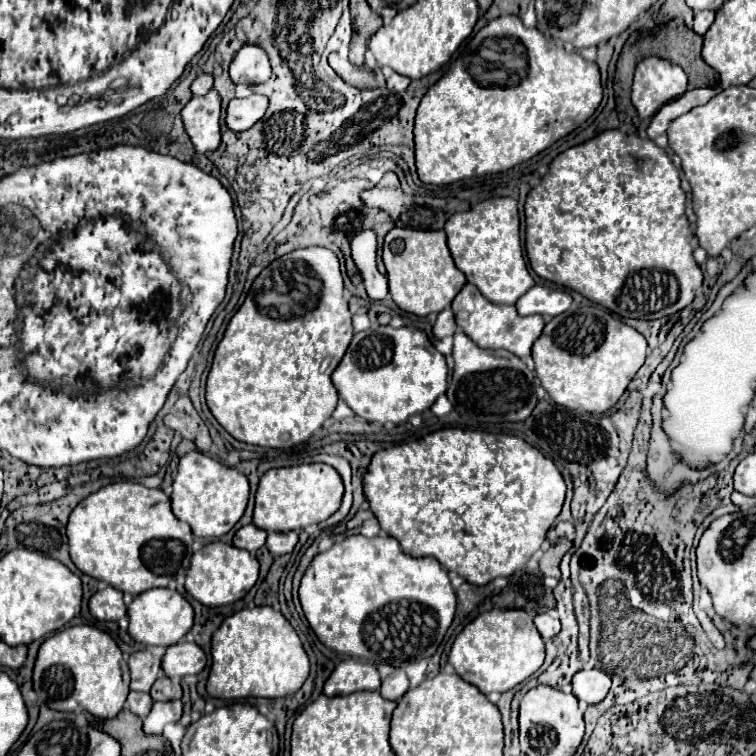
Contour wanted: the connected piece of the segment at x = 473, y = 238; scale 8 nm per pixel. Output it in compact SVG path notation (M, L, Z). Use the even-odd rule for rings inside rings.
M488 198L468 212L452 214L444 224L444 232L456 268L494 304L516 304L516 300L534 286L522 256L520 218L514 198Z

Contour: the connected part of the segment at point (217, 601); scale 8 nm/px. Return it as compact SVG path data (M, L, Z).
M210 542L202 550L194 552L190 568L186 572L186 592L204 606L226 606L232 604L256 584L258 580L258 560L236 546L224 542Z

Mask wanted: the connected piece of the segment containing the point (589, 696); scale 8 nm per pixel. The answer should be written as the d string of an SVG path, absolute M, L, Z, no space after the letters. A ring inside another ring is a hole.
M580 670L572 678L574 696L584 704L598 704L610 690L610 676L602 670Z

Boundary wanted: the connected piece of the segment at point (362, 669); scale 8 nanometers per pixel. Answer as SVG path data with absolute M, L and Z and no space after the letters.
M346 660L340 662L328 676L322 694L346 696L358 690L378 690L378 688L380 688L380 674L374 666L356 660Z

